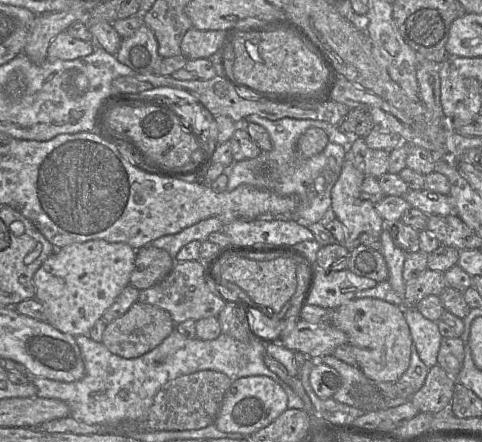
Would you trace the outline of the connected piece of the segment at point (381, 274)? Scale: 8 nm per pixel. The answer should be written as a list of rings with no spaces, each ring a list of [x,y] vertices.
[[[363,244],[351,250],[348,269],[358,276],[370,278],[377,283],[388,280],[389,272],[383,255]]]

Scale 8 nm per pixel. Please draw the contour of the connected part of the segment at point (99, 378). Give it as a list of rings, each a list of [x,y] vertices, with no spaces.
[[[176,328],[156,348],[137,358],[123,358],[110,352],[102,342],[95,342],[87,335],[76,336],[85,375],[78,381],[63,382],[44,377],[32,378],[37,396],[59,399],[70,408],[70,416],[86,424],[119,423],[123,420],[145,421],[157,392],[169,381],[202,370],[214,370],[227,375],[232,382],[248,376],[268,376],[276,381],[288,396],[288,409],[305,410],[304,401],[264,363],[268,353],[279,361],[292,377],[299,376],[299,369],[309,358],[302,352],[293,352],[280,342],[264,342],[260,338],[243,343],[221,333],[214,340],[189,339]]]

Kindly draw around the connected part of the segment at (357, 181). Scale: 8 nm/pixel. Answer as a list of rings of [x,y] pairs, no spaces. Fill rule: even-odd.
[[[346,152],[341,174],[332,188],[331,211],[355,239],[359,239],[362,233],[380,237],[386,225],[375,204],[361,199],[361,185],[365,177]]]

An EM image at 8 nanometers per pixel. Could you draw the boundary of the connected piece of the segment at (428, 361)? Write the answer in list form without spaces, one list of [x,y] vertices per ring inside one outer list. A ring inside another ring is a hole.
[[[416,306],[403,308],[414,347],[421,360],[428,368],[437,365],[438,352],[443,338],[437,323],[426,319]]]

